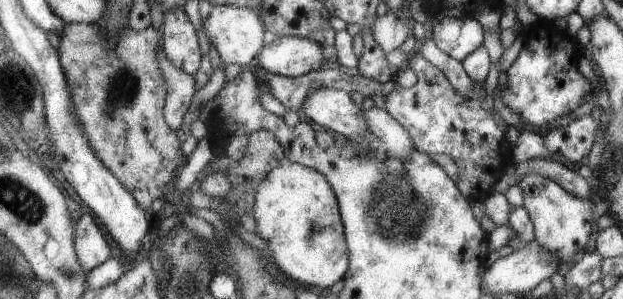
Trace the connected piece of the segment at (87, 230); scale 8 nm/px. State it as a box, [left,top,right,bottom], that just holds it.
[76,214,113,272]

